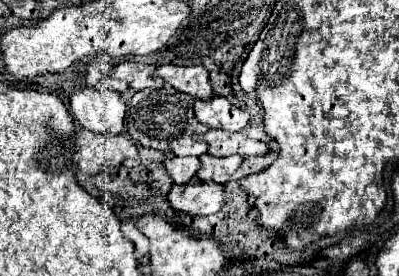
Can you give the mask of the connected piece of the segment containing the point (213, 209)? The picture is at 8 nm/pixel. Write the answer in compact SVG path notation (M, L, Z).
M194 182L184 186L172 186L168 192L168 204L174 210L186 214L208 216L216 214L224 206L224 186L214 182Z

